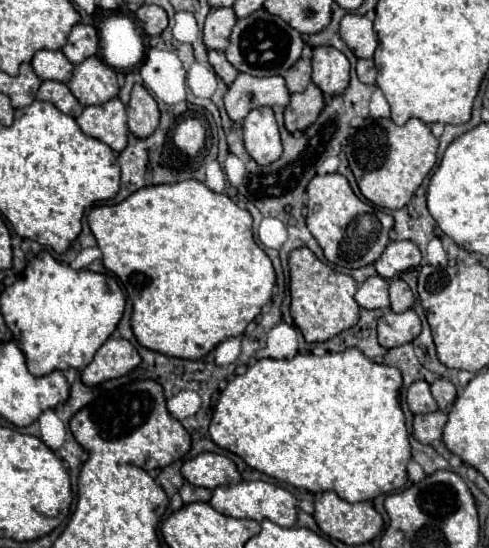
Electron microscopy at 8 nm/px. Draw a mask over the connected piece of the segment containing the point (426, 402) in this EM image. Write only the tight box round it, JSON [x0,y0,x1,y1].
[406,380,438,414]

